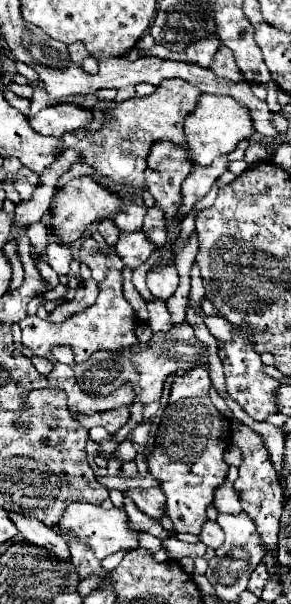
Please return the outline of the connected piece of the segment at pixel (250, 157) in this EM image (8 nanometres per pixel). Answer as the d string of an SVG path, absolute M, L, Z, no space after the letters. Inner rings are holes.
M251 143L251 145L247 147L247 151L245 151L243 161L245 161L247 165L253 165L253 163L259 163L259 161L269 161L269 155L267 155L267 151L265 151L263 145Z

